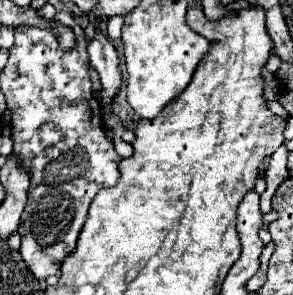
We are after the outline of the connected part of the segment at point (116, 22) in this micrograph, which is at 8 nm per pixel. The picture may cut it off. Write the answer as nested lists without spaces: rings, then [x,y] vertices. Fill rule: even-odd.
[[[114,16],[107,21],[107,35],[112,39],[120,39],[122,27],[124,25],[124,17]]]

